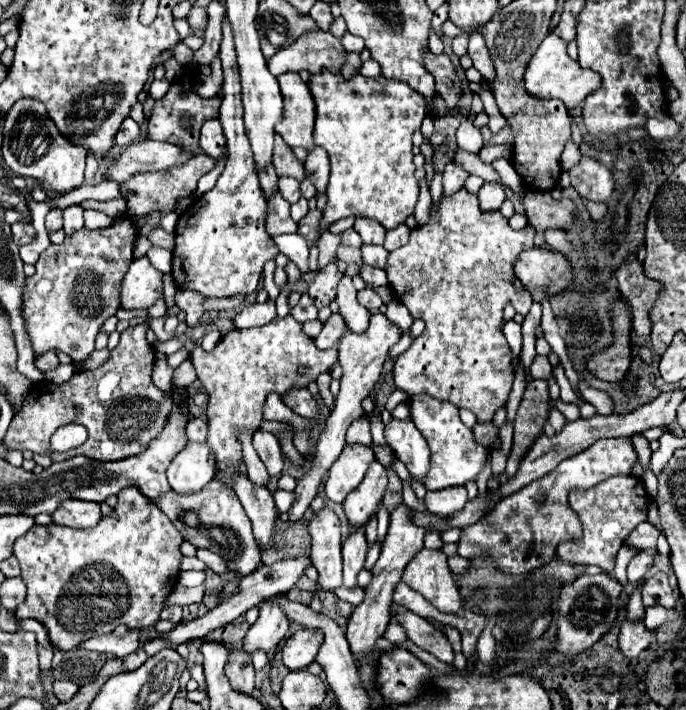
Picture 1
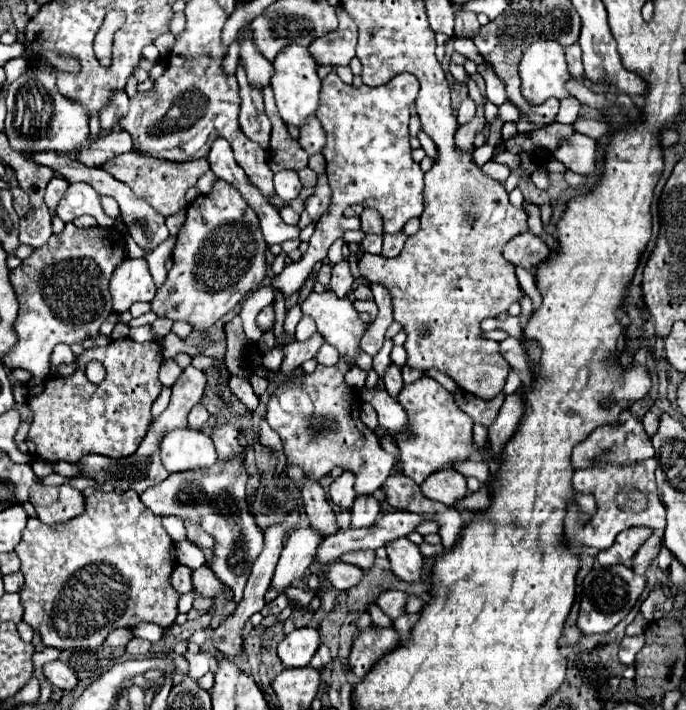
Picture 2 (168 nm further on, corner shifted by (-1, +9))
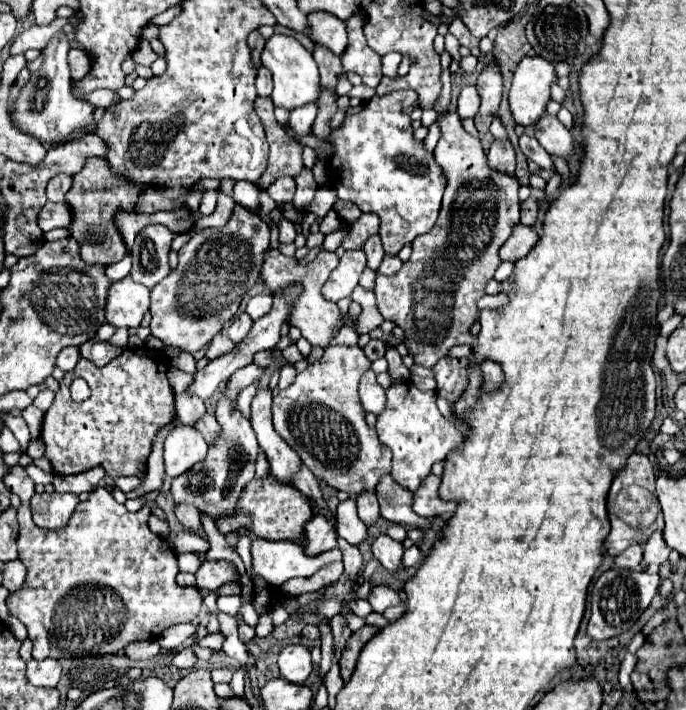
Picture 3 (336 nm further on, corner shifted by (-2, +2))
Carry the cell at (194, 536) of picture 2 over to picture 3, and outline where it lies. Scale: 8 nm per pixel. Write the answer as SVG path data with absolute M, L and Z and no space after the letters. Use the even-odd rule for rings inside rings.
M176 506L176 518L180 520L180 524L190 530L190 532L198 532L202 528L202 522L200 522L200 512L194 508L194 506Z

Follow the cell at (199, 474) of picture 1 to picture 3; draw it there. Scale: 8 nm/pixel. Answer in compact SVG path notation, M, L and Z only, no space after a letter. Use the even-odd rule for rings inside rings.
M178 424L164 442L164 466L170 478L176 478L202 462L208 454L208 444L196 428Z

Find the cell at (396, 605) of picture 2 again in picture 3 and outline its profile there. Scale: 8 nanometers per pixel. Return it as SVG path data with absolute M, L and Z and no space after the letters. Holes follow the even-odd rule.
M374 586L374 588L370 590L370 594L368 594L368 602L370 602L370 606L372 606L374 612L384 612L386 608L396 606L396 604L400 602L400 598L398 598L398 594L396 594L392 588L388 588L388 586Z

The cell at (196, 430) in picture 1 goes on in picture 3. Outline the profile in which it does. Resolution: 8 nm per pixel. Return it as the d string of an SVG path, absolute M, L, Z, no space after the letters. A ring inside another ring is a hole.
M184 392L184 394L176 396L176 414L178 414L178 420L182 424L194 426L206 414L206 408L204 408L204 402L200 398L188 396Z

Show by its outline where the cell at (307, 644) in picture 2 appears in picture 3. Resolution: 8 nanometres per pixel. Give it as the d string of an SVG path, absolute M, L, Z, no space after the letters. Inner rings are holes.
M290 644L280 650L278 666L282 676L292 684L304 684L312 672L310 650L304 644Z

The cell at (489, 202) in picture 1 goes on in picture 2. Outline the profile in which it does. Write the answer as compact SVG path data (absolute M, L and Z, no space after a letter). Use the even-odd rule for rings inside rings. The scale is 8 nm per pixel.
M489 159L481 169L483 169L491 179L497 179L499 183L505 183L505 179L509 177L509 167L507 167L507 165L501 165L501 163L495 163L493 159Z

